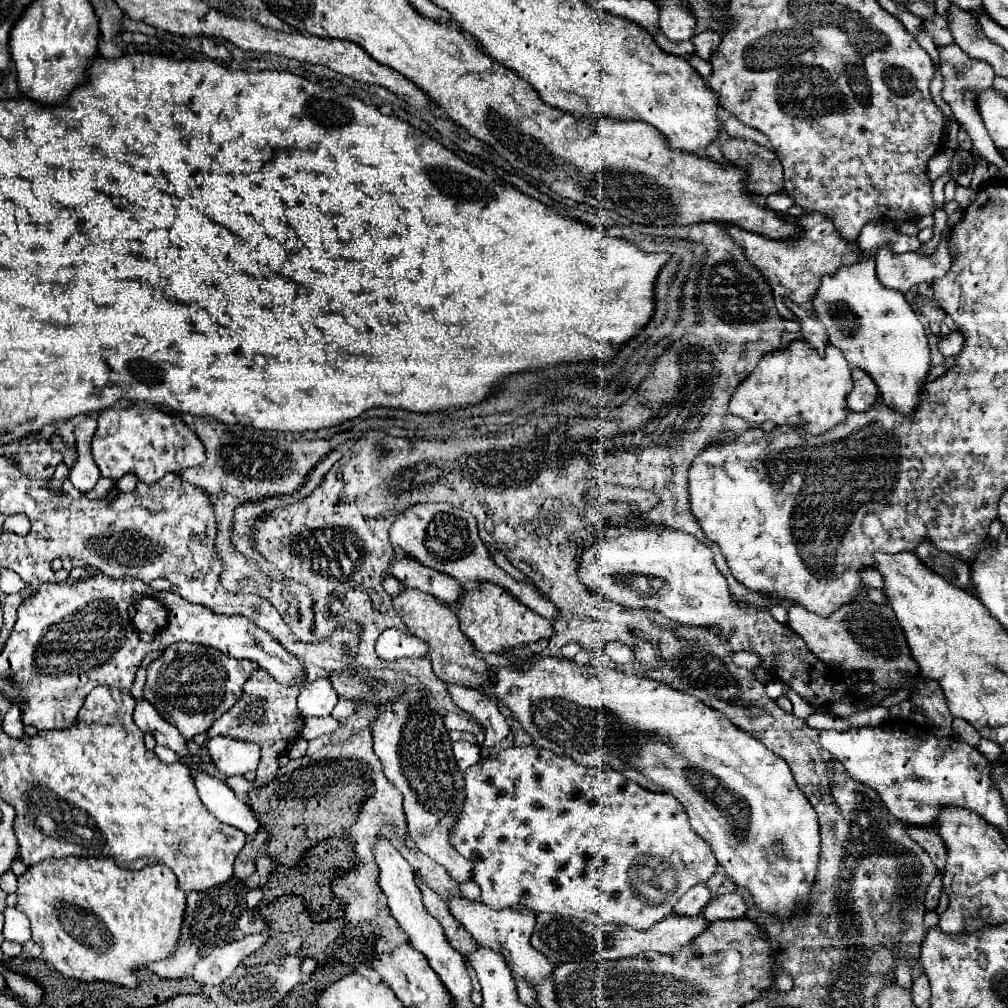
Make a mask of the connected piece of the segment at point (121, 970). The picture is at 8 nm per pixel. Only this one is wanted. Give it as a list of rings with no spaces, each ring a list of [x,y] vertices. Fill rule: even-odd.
[[[66,857],[66,859],[56,859],[56,861],[42,861],[40,865],[34,865],[32,869],[28,869],[24,875],[18,877],[18,903],[16,907],[28,915],[30,919],[30,927],[32,927],[32,941],[38,943],[44,953],[42,959],[48,965],[54,965],[56,971],[60,971],[66,977],[72,979],[82,979],[82,981],[110,981],[110,983],[118,983],[124,987],[138,987],[138,977],[136,971],[142,969],[144,965],[152,963],[152,961],[160,961],[160,959],[168,959],[174,949],[176,943],[180,939],[180,925],[184,921],[184,905],[186,905],[186,893],[178,889],[178,881],[176,875],[170,867],[166,865],[148,865],[140,871],[130,871],[130,869],[122,869],[118,867],[114,861],[110,859],[78,859],[78,857]]]

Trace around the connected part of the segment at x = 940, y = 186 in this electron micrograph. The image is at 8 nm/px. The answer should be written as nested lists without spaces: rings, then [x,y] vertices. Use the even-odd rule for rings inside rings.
[[[945,174],[933,182],[932,189],[935,210],[941,208],[944,205],[944,187],[950,180],[950,174]]]

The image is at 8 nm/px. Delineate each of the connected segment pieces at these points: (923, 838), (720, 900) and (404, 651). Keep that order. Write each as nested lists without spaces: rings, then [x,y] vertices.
[[[908,827],[908,833],[910,833],[910,837],[912,837],[918,845],[922,845],[924,851],[930,853],[932,863],[934,863],[936,869],[942,873],[942,869],[946,867],[946,845],[944,845],[944,841],[940,839],[938,831],[936,831],[936,829]]]
[[[726,893],[712,899],[702,913],[708,921],[720,921],[720,919],[740,919],[746,915],[746,911],[748,907],[740,893]]]
[[[386,629],[376,641],[376,655],[386,661],[400,657],[424,657],[426,653],[428,645],[424,641],[398,629]]]

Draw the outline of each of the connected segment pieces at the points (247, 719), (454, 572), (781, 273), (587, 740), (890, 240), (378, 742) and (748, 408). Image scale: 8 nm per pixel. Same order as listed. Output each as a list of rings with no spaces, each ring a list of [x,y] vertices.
[[[256,669],[250,677],[250,681],[246,681],[244,685],[244,695],[240,697],[240,701],[228,711],[224,713],[218,721],[214,721],[214,725],[208,729],[208,739],[216,737],[216,735],[226,735],[226,737],[234,737],[240,741],[254,741],[262,745],[262,761],[258,765],[258,781],[264,781],[264,777],[274,775],[278,769],[278,755],[286,753],[294,741],[300,737],[300,731],[304,727],[304,719],[296,707],[296,697],[300,693],[300,687],[286,687],[280,685],[276,681],[272,681],[272,677],[264,671],[264,669]]]
[[[426,503],[426,505],[414,505],[414,507],[406,509],[404,513],[400,513],[396,517],[396,521],[390,527],[390,543],[392,543],[392,547],[400,549],[406,557],[416,559],[418,563],[432,567],[440,573],[446,573],[446,575],[454,577],[456,581],[460,581],[462,585],[464,583],[500,585],[520,603],[530,607],[534,613],[548,617],[550,621],[554,621],[554,617],[556,617],[554,605],[544,601],[544,597],[540,593],[536,593],[536,589],[532,585],[510,577],[506,571],[502,571],[492,561],[488,547],[478,537],[476,519],[470,513],[456,509],[450,503]]]
[[[804,213],[802,217],[798,217],[798,225],[802,227],[802,235],[798,239],[784,239],[784,241],[772,241],[758,233],[728,227],[730,237],[744,247],[744,251],[748,253],[746,257],[752,261],[754,267],[762,271],[762,275],[770,283],[778,313],[784,319],[792,319],[792,311],[786,309],[786,305],[782,303],[784,297],[788,297],[796,305],[810,303],[814,293],[818,293],[824,275],[832,275],[836,273],[836,269],[844,265],[854,265],[856,261],[860,261],[862,255],[860,249],[850,249],[850,243],[836,233],[836,227],[824,213]]]
[[[512,655],[510,661],[504,667],[494,667],[494,697],[512,713],[512,717],[518,721],[518,725],[532,737],[534,745],[544,747],[556,755],[564,755],[574,759],[576,763],[588,767],[588,765],[610,765],[612,769],[624,773],[624,777],[628,777],[630,781],[638,783],[640,787],[648,789],[648,791],[660,791],[660,793],[672,793],[688,811],[690,817],[690,825],[692,829],[710,843],[712,851],[716,853],[718,863],[722,865],[722,869],[726,871],[726,875],[736,883],[736,885],[744,885],[756,905],[774,915],[776,919],[784,919],[790,913],[794,913],[798,903],[804,903],[804,899],[808,897],[812,885],[814,885],[814,875],[818,869],[818,861],[820,861],[820,833],[818,833],[818,817],[814,807],[810,805],[810,801],[806,799],[806,795],[798,789],[790,767],[778,757],[774,755],[770,749],[766,749],[758,739],[754,739],[752,735],[744,733],[742,729],[736,729],[722,713],[714,711],[712,707],[704,705],[702,701],[696,701],[696,697],[680,693],[672,687],[668,687],[662,681],[654,681],[648,677],[638,677],[638,675],[626,675],[626,673],[616,673],[610,667],[594,667],[594,665],[576,665],[574,661],[568,659],[556,659],[556,657],[546,657],[546,661],[542,657],[534,657],[532,663],[528,667],[516,669],[514,661],[518,657]]]
[[[870,221],[868,225],[864,225],[864,229],[860,231],[858,237],[858,245],[860,249],[868,255],[878,247],[890,247],[894,253],[922,253],[922,241],[918,237],[908,237],[902,235],[894,229],[894,223],[886,223],[886,221]]]
[[[404,687],[398,697],[382,705],[372,735],[374,753],[384,765],[388,781],[404,795],[408,837],[424,855],[440,863],[456,883],[472,881],[472,861],[464,859],[448,841],[460,815],[460,801],[464,801],[464,773],[452,757],[452,741],[442,715],[430,707],[422,689]]]
[[[794,341],[788,349],[768,353],[758,363],[756,371],[740,383],[730,399],[730,413],[752,425],[772,421],[774,427],[810,427],[810,435],[820,435],[840,425],[846,415],[846,397],[852,389],[848,361],[834,345],[828,345],[820,357],[806,341]]]

